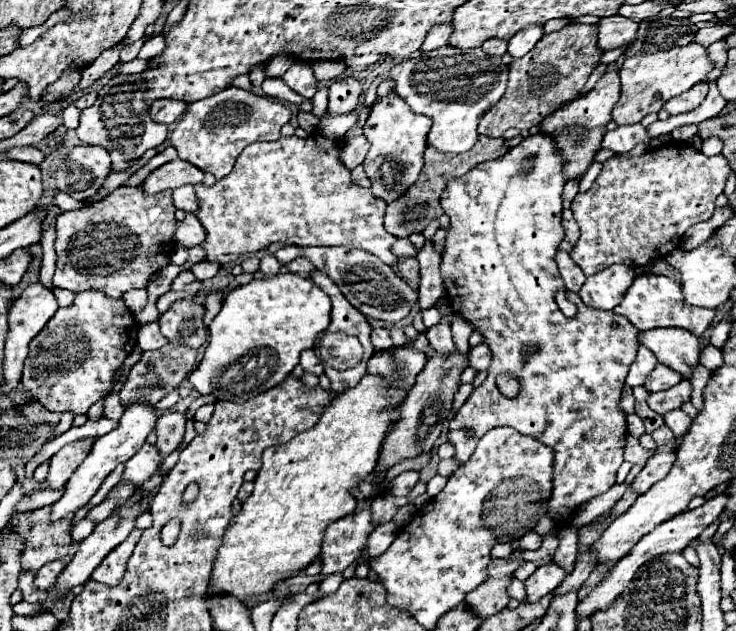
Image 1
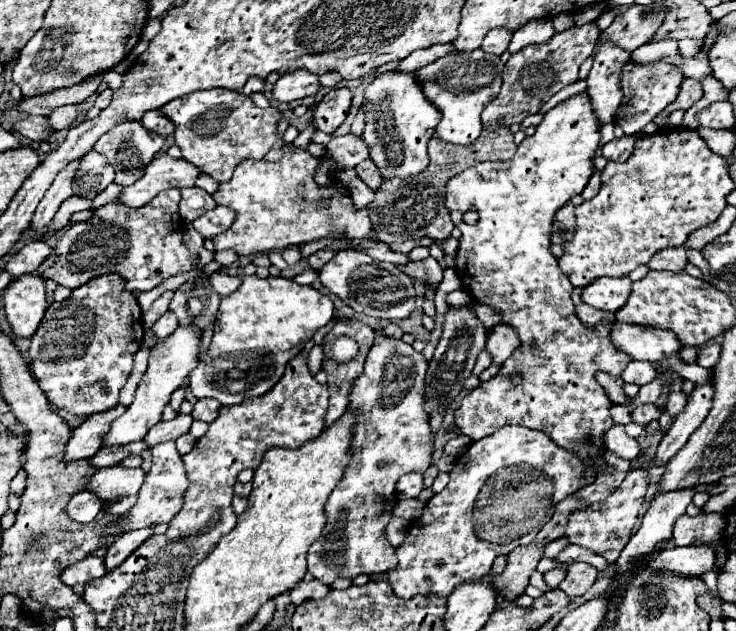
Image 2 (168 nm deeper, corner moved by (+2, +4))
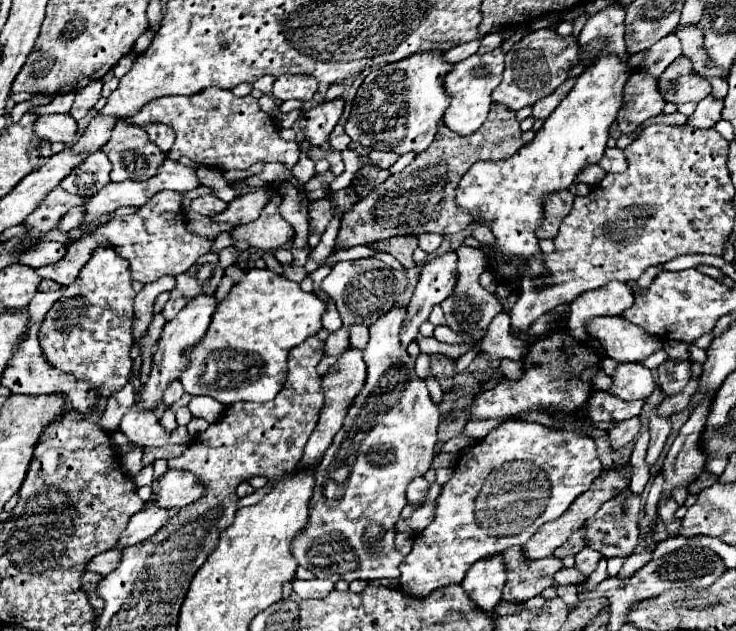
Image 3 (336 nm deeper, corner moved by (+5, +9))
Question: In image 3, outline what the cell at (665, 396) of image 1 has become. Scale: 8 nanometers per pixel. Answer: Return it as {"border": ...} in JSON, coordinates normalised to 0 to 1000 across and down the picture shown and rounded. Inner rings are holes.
{"border":[[[861,659],[861,662],[853,662],[853,666],[845,666],[837,672],[837,678],[829,681],[829,704],[832,710],[842,710],[853,700],[859,700],[870,685],[870,659]]]}

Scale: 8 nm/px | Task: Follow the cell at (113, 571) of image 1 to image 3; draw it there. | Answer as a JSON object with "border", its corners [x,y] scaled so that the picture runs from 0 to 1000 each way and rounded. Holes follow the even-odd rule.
{"border":[[[201,796],[196,808],[190,808],[188,815],[182,815],[177,821],[171,840],[163,846],[160,868],[171,868],[171,865],[182,865],[188,859],[196,859],[198,853],[209,849],[215,843],[215,837],[223,834],[226,827],[228,827],[228,811],[220,805],[212,805]]]}

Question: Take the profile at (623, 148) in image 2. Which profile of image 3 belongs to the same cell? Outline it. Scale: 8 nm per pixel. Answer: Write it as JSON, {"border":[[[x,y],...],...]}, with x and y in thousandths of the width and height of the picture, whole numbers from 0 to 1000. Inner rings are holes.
{"border":[[[823,235],[821,238],[821,254],[815,254],[815,263],[823,273],[848,273],[853,263],[853,254],[848,254],[848,238],[842,235]]]}

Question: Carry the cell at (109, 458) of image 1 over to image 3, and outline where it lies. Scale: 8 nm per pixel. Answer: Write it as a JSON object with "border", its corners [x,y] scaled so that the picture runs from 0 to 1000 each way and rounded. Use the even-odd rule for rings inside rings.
{"border":[[[266,469],[264,475],[258,475],[253,482],[253,488],[247,494],[242,494],[242,501],[231,510],[223,513],[223,523],[220,523],[220,532],[215,539],[215,555],[207,567],[207,586],[204,586],[204,596],[198,602],[198,609],[188,618],[188,637],[185,637],[185,647],[190,650],[207,650],[217,634],[220,634],[220,624],[223,618],[245,596],[245,590],[250,590],[255,583],[255,564],[253,558],[258,552],[264,552],[280,529],[283,517],[285,517],[285,507],[288,507],[288,498],[293,491],[293,475],[291,469]]]}

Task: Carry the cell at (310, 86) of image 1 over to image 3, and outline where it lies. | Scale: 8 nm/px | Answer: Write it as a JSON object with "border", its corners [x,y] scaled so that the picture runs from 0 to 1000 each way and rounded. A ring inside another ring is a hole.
{"border":[[[386,117],[375,124],[370,152],[378,158],[421,158],[432,139],[432,130],[427,120],[408,120],[408,117]]]}

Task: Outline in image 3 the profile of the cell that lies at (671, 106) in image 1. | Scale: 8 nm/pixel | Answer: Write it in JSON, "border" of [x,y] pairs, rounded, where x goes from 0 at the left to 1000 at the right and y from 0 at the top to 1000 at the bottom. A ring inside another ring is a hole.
{"border":[[[918,92],[894,124],[897,149],[905,162],[929,165],[929,162],[951,162],[959,155],[967,139],[940,111],[940,101],[932,92]]]}

